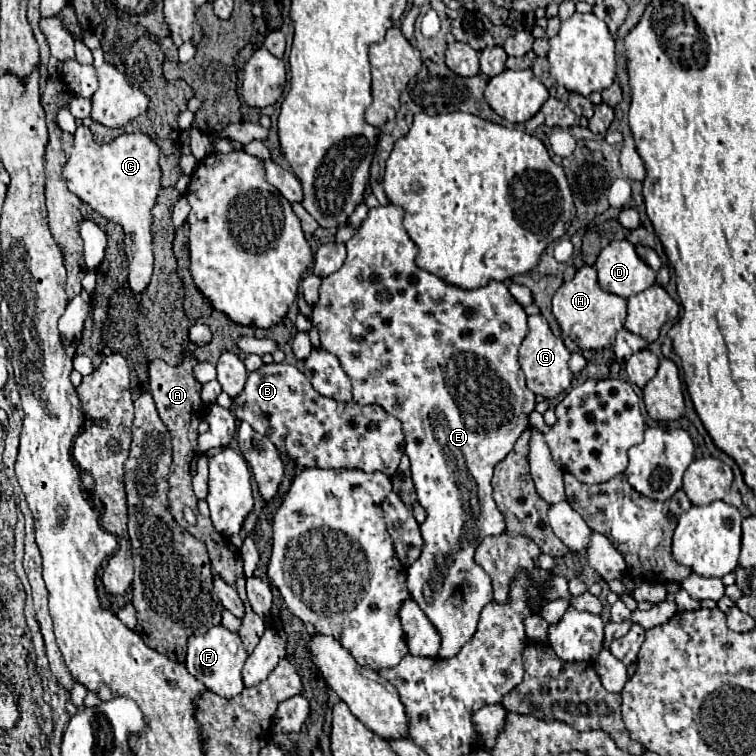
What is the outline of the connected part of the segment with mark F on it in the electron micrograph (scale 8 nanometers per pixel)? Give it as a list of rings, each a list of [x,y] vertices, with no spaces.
[[[223,625],[211,627],[205,635],[193,635],[187,643],[187,655],[185,655],[185,665],[187,671],[195,675],[209,691],[221,695],[221,697],[233,697],[235,693],[243,691],[243,679],[241,679],[241,669],[247,659],[247,651],[243,647],[241,637],[235,631],[229,631]]]

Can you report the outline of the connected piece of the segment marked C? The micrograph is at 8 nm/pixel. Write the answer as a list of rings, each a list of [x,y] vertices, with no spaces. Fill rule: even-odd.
[[[79,125],[71,157],[63,167],[63,177],[73,195],[95,209],[105,219],[121,225],[125,231],[125,257],[129,265],[129,287],[143,293],[153,273],[153,237],[151,237],[151,209],[161,191],[159,147],[145,133],[123,133],[111,143],[99,145],[89,127]]]

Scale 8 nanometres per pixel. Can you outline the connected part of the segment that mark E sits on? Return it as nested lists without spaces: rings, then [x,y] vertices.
[[[385,205],[385,207],[375,207],[369,211],[369,217],[365,223],[355,231],[355,235],[347,241],[347,259],[343,267],[329,277],[321,281],[319,287],[319,301],[313,305],[313,315],[311,323],[317,327],[319,337],[321,337],[321,347],[329,353],[333,353],[343,371],[349,375],[351,385],[353,385],[353,401],[359,405],[381,405],[389,415],[395,415],[403,423],[403,435],[405,435],[405,453],[411,461],[411,479],[413,487],[417,491],[417,499],[421,507],[427,513],[425,523],[421,525],[421,535],[423,535],[423,551],[421,557],[407,567],[407,587],[411,591],[411,597],[417,601],[417,605],[423,609],[423,613],[429,617],[433,627],[441,635],[441,647],[439,647],[439,657],[441,659],[451,659],[459,653],[459,649],[475,635],[477,623],[479,623],[479,613],[483,605],[493,601],[493,587],[489,575],[473,561],[475,549],[479,541],[487,535],[501,535],[505,533],[505,519],[501,511],[497,509],[493,497],[491,497],[491,477],[493,477],[493,467],[505,459],[505,455],[513,449],[519,433],[527,429],[529,423],[529,413],[535,409],[535,395],[527,389],[525,385],[525,375],[521,371],[519,359],[517,359],[517,349],[521,341],[525,339],[529,325],[527,325],[527,313],[523,307],[515,301],[515,297],[509,293],[507,285],[501,281],[491,281],[487,287],[481,289],[461,289],[457,285],[451,285],[443,279],[439,279],[433,273],[427,273],[415,265],[415,255],[417,255],[417,245],[409,239],[407,231],[403,229],[403,209],[397,205]]]

